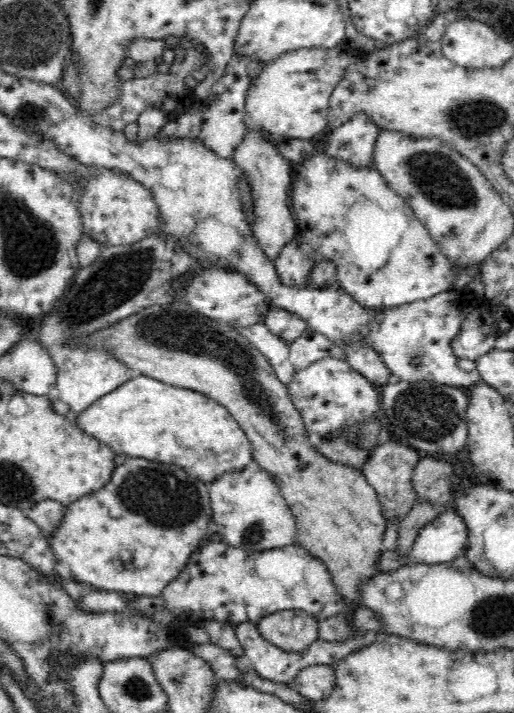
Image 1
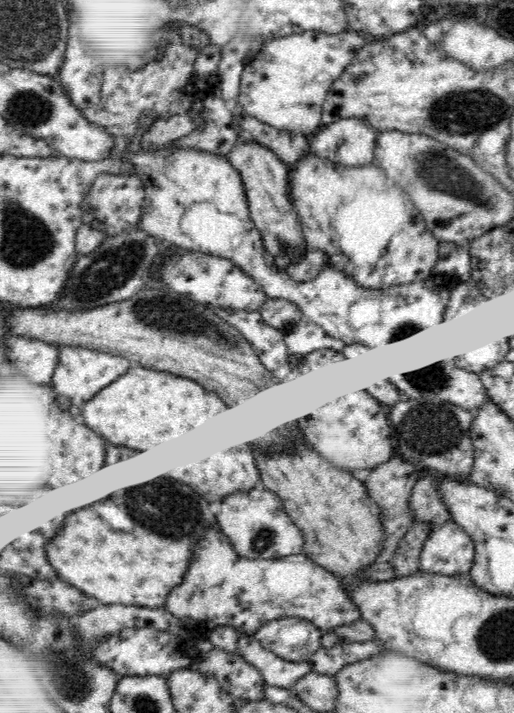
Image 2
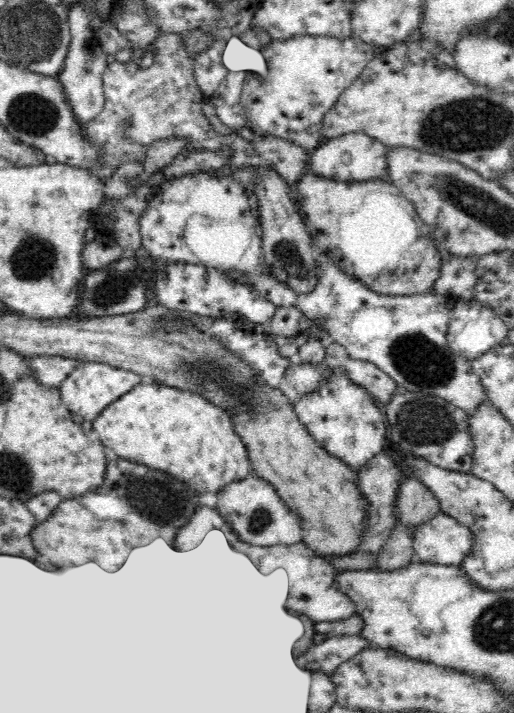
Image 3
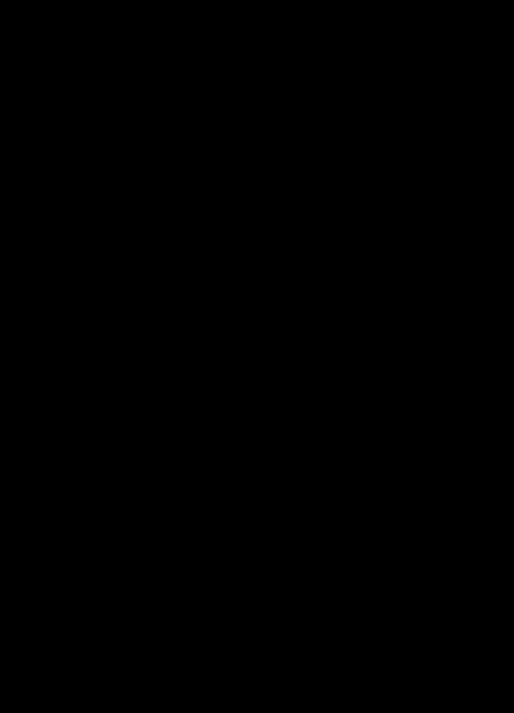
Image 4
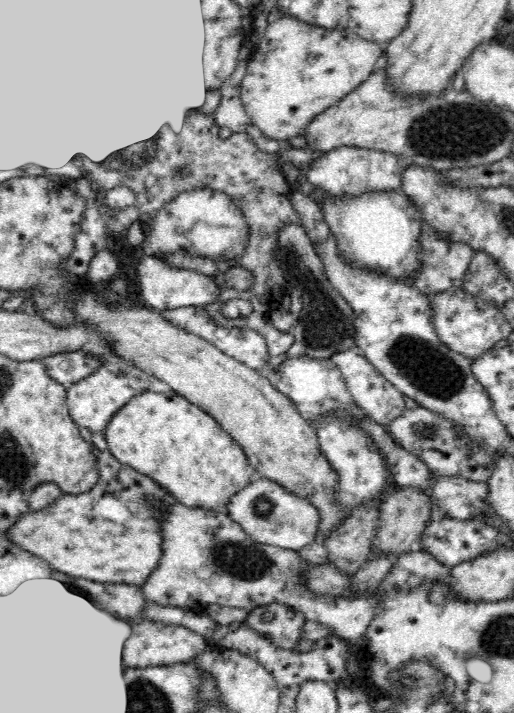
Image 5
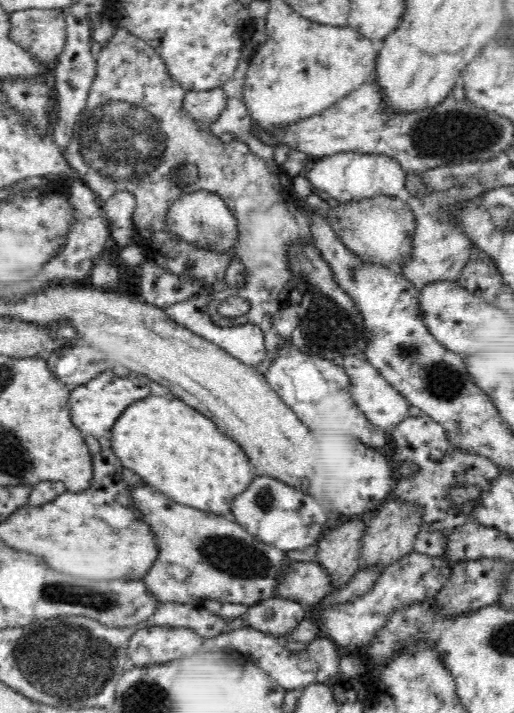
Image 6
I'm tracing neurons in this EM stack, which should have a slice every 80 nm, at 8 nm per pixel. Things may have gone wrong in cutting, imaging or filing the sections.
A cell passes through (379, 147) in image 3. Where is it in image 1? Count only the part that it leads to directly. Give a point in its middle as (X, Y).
(354, 142)

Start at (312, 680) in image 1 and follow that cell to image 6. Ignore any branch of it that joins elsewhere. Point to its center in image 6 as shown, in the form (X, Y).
(317, 709)

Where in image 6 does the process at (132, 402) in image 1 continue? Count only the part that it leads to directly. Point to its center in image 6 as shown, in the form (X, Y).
(181, 452)

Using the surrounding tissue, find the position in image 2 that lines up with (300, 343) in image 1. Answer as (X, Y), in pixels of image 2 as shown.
(294, 331)

